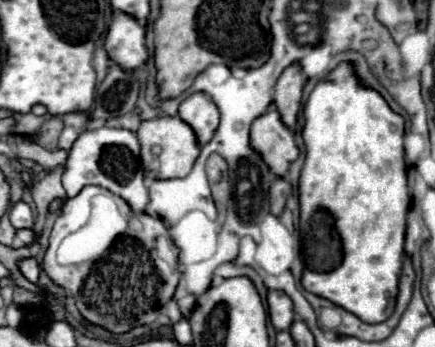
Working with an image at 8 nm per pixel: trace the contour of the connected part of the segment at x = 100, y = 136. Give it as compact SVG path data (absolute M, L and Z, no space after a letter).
M97 128L97 130L83 132L77 138L77 142L73 144L73 148L69 150L69 158L65 164L63 186L67 190L67 196L73 198L81 192L81 188L95 184L95 186L107 188L113 194L121 196L133 208L133 212L137 212L137 214L143 212L149 202L149 194L147 194L147 186L143 182L145 174L143 174L143 164L141 164L139 152L141 152L139 138L131 130Z

